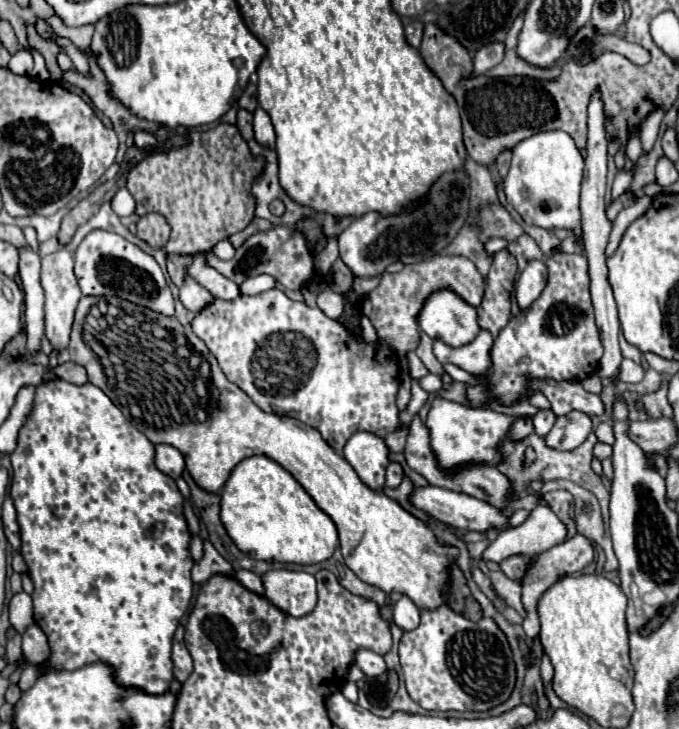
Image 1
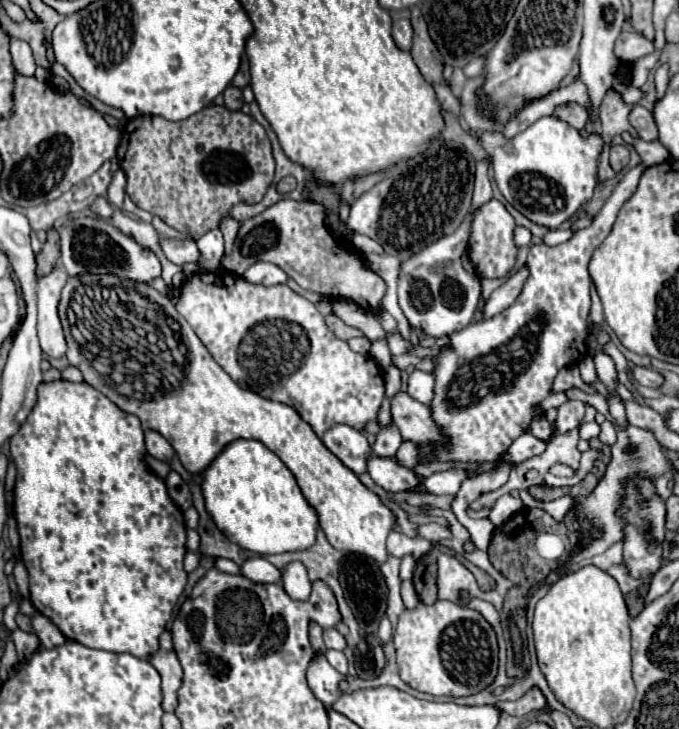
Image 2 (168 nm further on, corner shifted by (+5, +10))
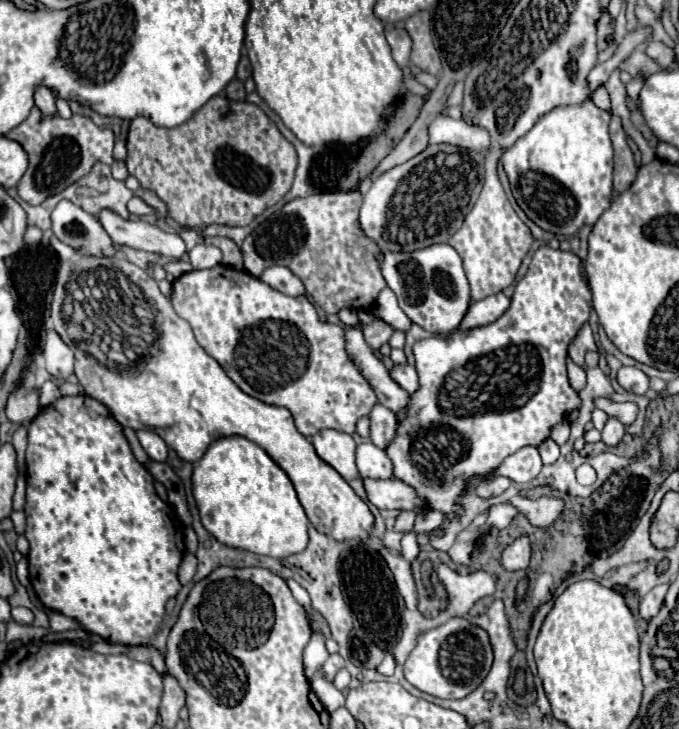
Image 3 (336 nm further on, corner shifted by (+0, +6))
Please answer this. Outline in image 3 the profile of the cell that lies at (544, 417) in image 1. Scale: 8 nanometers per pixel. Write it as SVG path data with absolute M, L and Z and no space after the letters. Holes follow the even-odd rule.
M546 438L546 440L538 446L538 452L540 452L540 458L542 458L544 464L554 464L554 462L558 460L558 456L560 456L558 444L556 444L554 440L550 440L550 438Z

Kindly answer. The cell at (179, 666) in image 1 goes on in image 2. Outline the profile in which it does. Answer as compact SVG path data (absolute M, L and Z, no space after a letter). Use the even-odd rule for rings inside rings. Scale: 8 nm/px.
M165 630L159 636L159 652L153 654L149 660L163 678L163 684L161 684L161 688L163 688L163 710L175 712L175 708L177 708L177 688L181 686L183 668L179 664L179 658L175 656L175 648L173 648L173 640L171 640L169 630Z

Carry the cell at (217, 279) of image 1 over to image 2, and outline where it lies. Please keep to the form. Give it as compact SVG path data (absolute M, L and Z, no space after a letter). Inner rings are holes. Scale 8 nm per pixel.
M185 238L185 240L161 240L161 246L163 246L165 256L177 266L201 262L201 254L199 254L195 240L189 240L189 238Z

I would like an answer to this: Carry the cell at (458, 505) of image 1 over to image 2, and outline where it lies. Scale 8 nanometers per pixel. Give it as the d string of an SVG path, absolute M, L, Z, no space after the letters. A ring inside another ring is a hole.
M373 456L369 460L369 476L375 480L375 484L383 486L389 492L411 492L415 484L419 484L419 474L411 468L403 468L395 460L389 458L377 458Z

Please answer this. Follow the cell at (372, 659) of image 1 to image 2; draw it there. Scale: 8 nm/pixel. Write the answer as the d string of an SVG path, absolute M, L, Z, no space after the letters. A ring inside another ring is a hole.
M325 630L323 632L323 640L325 640L325 646L333 648L333 650L345 650L345 646L347 646L345 636L339 634L337 630Z

